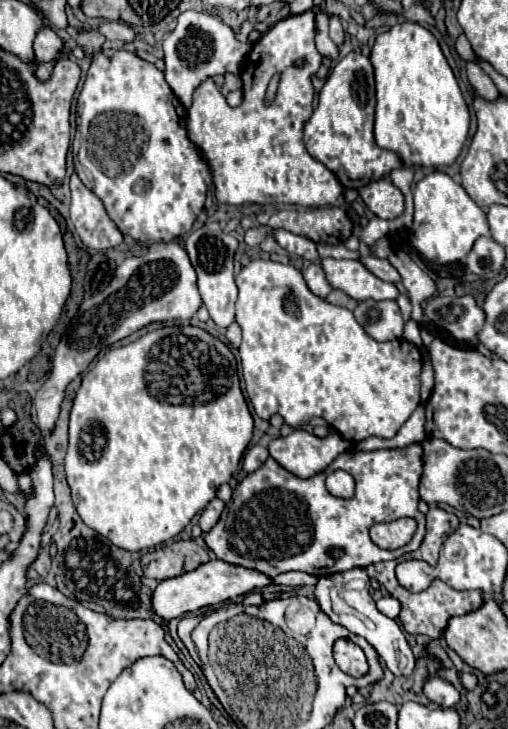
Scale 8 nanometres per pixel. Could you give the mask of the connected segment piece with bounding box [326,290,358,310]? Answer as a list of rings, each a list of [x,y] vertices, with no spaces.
[[[332,290],[326,300],[328,300],[330,304],[336,304],[336,306],[342,306],[342,308],[348,308],[348,310],[354,310],[354,308],[358,306],[356,300],[348,298],[348,296],[346,296],[344,292],[340,292],[340,290]]]

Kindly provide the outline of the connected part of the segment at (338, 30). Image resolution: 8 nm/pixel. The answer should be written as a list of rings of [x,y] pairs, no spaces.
[[[336,14],[330,16],[330,38],[336,42],[336,44],[342,44],[344,40],[344,28],[340,24],[340,18]]]

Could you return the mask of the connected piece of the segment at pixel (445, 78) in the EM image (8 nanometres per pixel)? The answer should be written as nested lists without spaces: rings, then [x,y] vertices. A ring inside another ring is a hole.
[[[396,24],[376,38],[370,60],[375,78],[376,144],[398,154],[404,168],[454,164],[468,138],[470,112],[438,40],[420,24]]]

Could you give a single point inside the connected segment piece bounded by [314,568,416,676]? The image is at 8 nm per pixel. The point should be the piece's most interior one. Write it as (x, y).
(354, 609)

